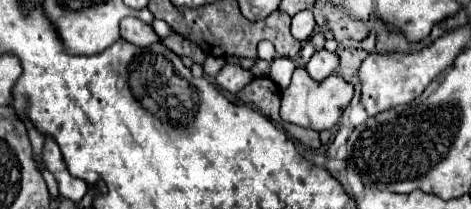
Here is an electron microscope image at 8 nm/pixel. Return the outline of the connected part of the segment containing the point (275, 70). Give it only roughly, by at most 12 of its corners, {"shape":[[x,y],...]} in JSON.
{"shape":[[276,57],[268,77],[288,87],[294,69],[292,59]]}

